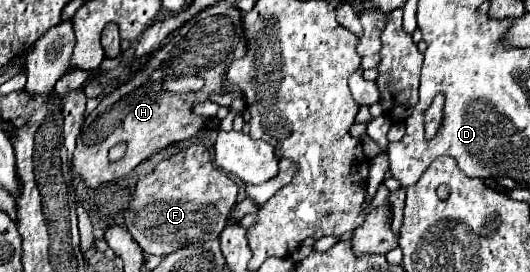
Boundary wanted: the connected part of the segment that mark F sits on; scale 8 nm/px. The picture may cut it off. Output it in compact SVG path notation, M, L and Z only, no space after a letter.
M203 144L189 146L163 160L155 170L137 182L131 208L125 212L125 226L147 254L169 254L183 246L199 246L219 238L237 200L235 180L213 166Z

